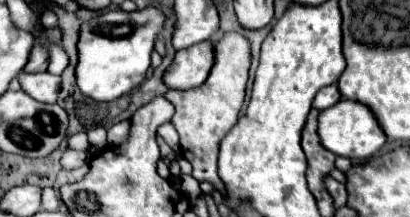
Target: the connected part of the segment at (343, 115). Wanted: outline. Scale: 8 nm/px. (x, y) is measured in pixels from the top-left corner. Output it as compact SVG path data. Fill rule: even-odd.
M344 98L336 106L320 112L318 136L320 136L320 142L326 150L334 152L336 156L356 158L356 160L364 160L364 158L374 156L386 142L386 136L380 130L370 108L360 104L360 102L352 102L352 100L344 100Z

